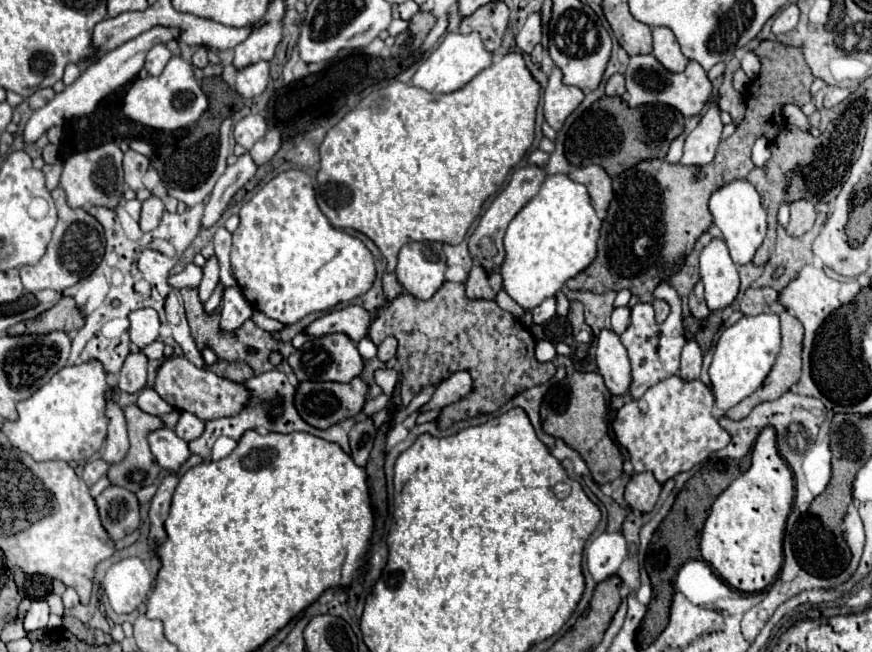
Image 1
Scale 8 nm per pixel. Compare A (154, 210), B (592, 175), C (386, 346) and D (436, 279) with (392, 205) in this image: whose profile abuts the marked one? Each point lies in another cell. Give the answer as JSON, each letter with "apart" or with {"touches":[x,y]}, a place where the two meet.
{"A":"apart","B":"apart","C":"apart","D":{"touches":[412,242]}}

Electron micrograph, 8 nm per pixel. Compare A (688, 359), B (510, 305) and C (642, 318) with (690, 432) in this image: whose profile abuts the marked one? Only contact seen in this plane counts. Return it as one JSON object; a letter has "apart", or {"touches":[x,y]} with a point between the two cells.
{"A":{"touches":[686,380]},"B":"apart","C":{"touches":[652,386]}}

